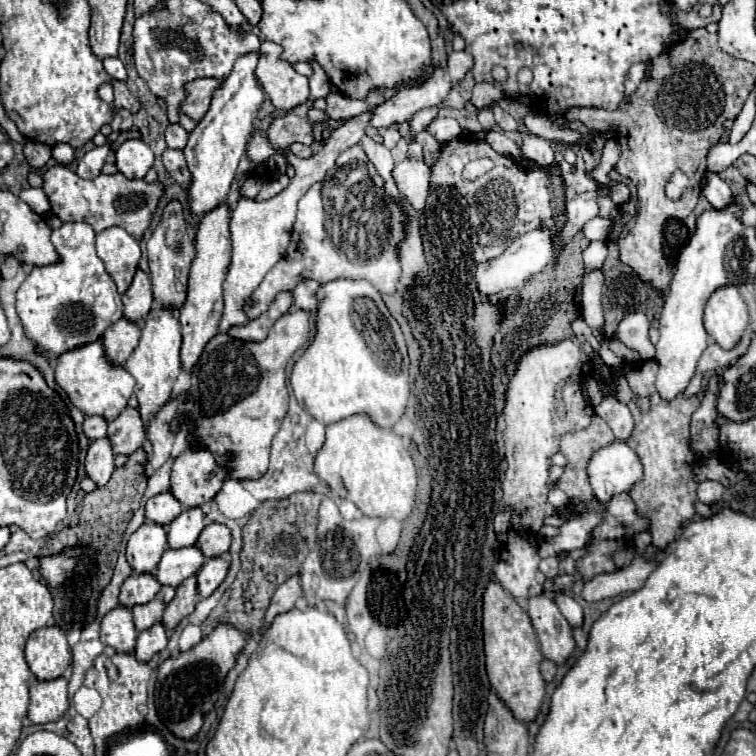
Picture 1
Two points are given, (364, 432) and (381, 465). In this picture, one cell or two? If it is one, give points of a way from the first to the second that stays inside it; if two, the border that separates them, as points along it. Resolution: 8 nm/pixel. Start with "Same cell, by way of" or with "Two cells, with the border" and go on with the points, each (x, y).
Same cell, by way of (371, 449)

